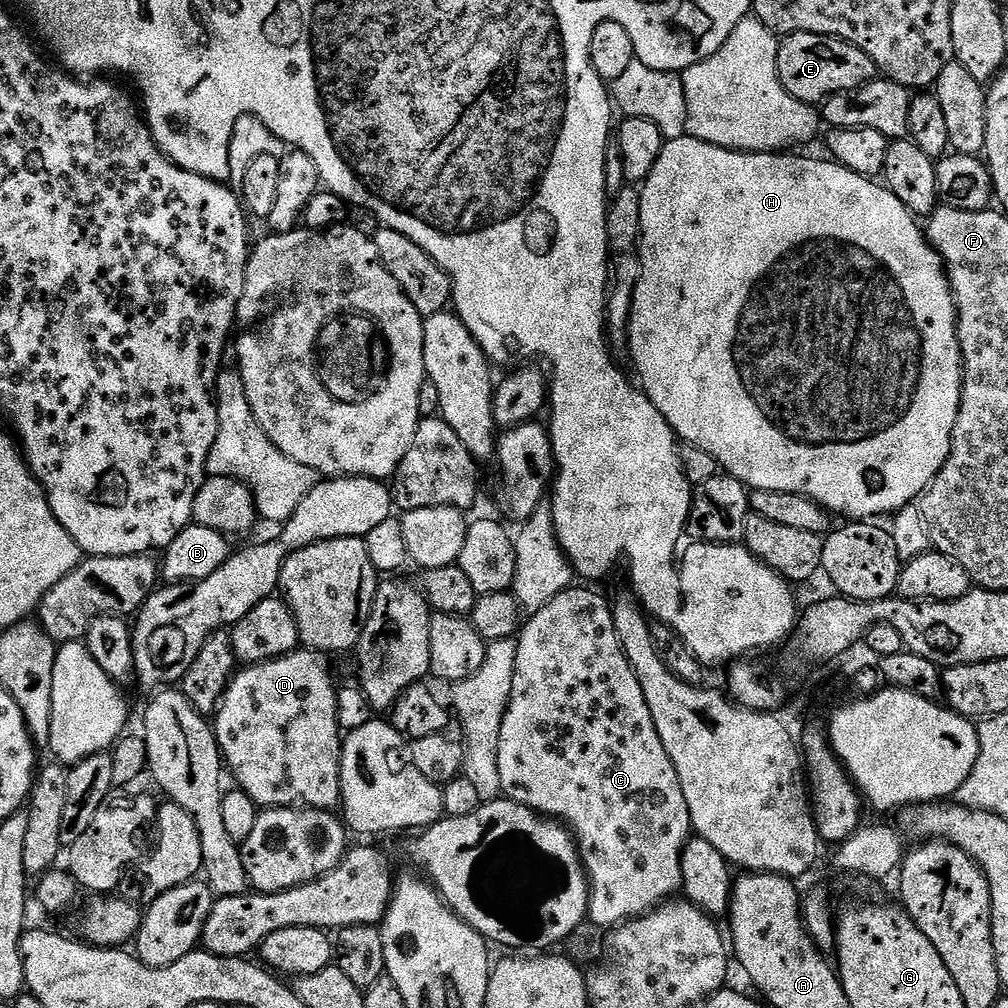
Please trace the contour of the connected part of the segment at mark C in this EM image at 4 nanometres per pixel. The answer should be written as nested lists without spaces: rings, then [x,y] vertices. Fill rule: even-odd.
[[[565,587],[562,592],[553,598],[556,602],[556,622],[552,622],[552,610],[546,606],[531,615],[532,626],[525,625],[517,639],[518,648],[516,666],[514,670],[512,692],[500,730],[497,746],[497,770],[501,793],[509,800],[524,805],[537,813],[556,819],[575,830],[577,849],[580,854],[584,871],[588,874],[590,895],[588,898],[588,914],[591,923],[596,923],[600,930],[608,930],[608,920],[614,922],[614,916],[629,914],[628,908],[642,908],[651,906],[654,896],[660,896],[667,901],[673,894],[681,891],[684,879],[682,878],[682,858],[684,845],[690,839],[692,819],[690,810],[686,806],[686,798],[682,794],[682,786],[678,782],[678,774],[674,770],[674,762],[670,762],[670,754],[665,750],[662,740],[654,726],[653,714],[649,703],[642,693],[641,683],[634,674],[633,667],[625,656],[625,645],[619,640],[615,622],[613,622],[613,607],[611,603],[594,602],[594,594],[588,588]],[[534,752],[556,752],[556,788],[538,784],[534,776]]]

